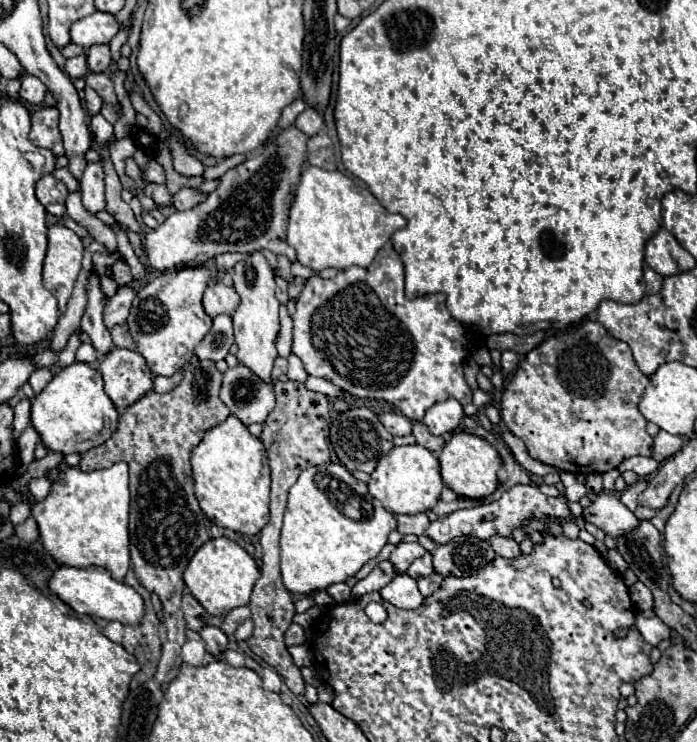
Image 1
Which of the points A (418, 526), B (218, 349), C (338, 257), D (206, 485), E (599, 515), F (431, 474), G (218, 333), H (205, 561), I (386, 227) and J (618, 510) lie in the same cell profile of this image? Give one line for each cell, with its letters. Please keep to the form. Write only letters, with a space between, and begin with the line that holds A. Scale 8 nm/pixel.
A
B G
C I
D
E J
F
H

